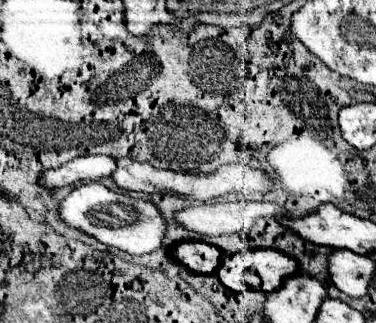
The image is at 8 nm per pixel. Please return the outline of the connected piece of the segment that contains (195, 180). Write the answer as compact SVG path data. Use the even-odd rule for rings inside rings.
M132 157L116 159L116 171L110 175L110 179L124 191L170 193L170 195L178 195L178 197L192 199L192 201L202 201L202 203L222 199L222 197L232 195L232 193L252 193L252 191L264 193L270 187L270 181L262 171L250 169L250 167L240 165L240 163L224 165L212 175L184 175L184 173L166 171L166 169L156 169L150 163L140 163L140 161L134 161Z

